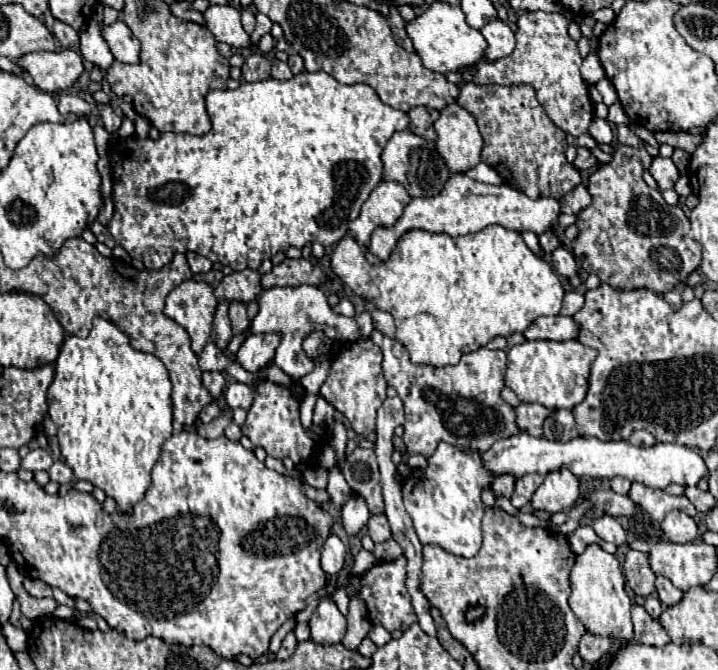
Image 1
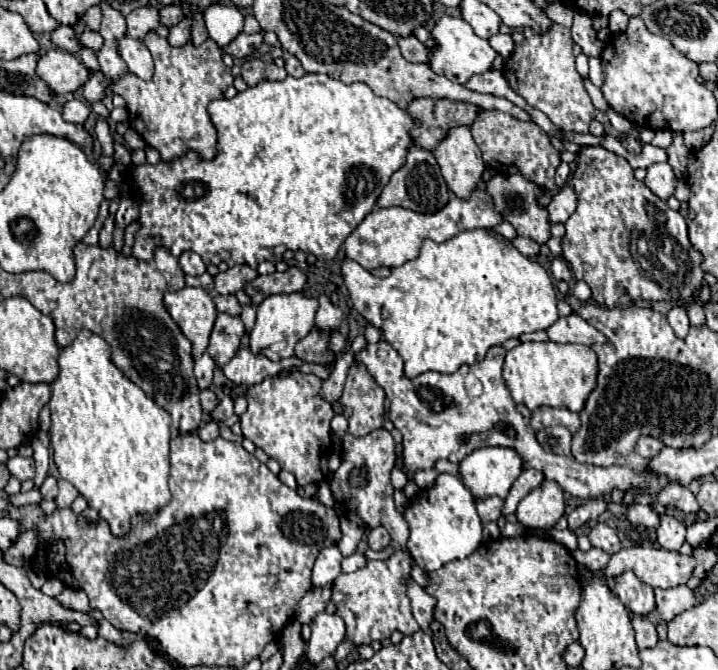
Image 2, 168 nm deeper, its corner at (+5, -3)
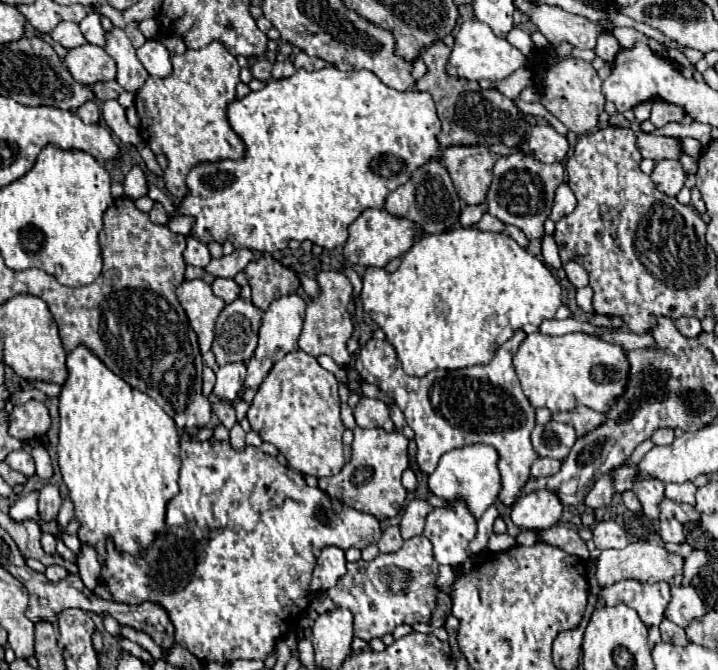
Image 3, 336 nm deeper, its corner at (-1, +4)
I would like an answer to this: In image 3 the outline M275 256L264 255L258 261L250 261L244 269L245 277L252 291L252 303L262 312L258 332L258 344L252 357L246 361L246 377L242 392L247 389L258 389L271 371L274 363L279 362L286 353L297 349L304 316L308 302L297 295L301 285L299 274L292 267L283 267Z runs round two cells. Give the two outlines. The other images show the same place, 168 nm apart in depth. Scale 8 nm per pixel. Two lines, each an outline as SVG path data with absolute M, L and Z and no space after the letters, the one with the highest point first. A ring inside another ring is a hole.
M264 255L258 261L250 261L244 269L245 277L252 291L252 303L264 312L277 298L291 292L297 292L301 285L299 274L292 267L283 267L275 256Z
M291 292L280 296L269 305L268 309L262 312L258 344L252 357L246 361L246 377L241 393L247 391L247 389L258 389L265 377L267 377L267 374L269 374L269 371L271 371L274 363L279 362L286 353L297 349L309 302L297 294L296 292Z

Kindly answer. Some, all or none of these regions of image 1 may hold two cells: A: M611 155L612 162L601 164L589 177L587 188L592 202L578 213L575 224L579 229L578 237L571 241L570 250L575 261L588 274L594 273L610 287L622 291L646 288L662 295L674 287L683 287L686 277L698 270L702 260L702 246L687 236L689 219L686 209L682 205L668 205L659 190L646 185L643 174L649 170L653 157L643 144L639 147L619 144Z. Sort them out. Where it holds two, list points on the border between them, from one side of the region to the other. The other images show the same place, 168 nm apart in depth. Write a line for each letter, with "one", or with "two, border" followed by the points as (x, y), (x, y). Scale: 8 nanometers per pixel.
A: one

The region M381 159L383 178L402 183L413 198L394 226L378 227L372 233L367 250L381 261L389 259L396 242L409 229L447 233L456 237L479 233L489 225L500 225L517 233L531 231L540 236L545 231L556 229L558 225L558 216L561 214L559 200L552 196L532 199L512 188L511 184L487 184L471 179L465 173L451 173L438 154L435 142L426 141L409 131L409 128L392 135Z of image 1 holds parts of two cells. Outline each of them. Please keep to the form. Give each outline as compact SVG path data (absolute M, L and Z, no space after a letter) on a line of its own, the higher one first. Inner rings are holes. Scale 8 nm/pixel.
M398 131L392 135L381 156L383 178L386 181L402 183L412 198L433 197L438 195L450 178L451 171L444 159L438 154L435 142L426 141L409 131Z
M453 172L438 195L413 198L404 208L402 217L396 221L394 226L375 229L367 250L380 258L381 261L388 260L396 242L409 229L447 233L447 235L456 237L479 233L489 225L500 225L517 233L531 231L540 236L545 231L556 229L560 214L560 202L552 196L532 199L525 193L512 188L511 184L482 183L471 179L465 173Z

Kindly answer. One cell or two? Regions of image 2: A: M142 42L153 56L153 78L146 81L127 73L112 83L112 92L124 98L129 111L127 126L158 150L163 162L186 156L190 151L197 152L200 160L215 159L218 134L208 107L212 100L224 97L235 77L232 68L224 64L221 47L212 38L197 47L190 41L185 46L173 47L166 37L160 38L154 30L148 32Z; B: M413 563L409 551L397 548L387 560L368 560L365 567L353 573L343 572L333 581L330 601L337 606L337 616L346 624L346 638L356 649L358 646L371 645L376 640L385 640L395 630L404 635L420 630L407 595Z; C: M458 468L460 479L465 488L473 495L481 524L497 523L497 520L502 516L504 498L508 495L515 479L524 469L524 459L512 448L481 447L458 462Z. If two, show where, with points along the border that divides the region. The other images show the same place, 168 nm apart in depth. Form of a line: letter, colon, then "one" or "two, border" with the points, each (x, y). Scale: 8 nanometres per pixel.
A: one
B: one
C: two, border (503, 499), (496, 495), (491, 495), (482, 498), (476, 503)

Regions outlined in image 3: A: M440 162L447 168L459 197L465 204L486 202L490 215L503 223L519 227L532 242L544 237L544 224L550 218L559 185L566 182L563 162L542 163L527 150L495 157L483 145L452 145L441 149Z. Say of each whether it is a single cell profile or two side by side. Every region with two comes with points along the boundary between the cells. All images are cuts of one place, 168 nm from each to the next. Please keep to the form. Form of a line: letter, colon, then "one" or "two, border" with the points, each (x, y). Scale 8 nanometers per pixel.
A: two, border (496, 157), (491, 170), (492, 178), (485, 195), (486, 201)

